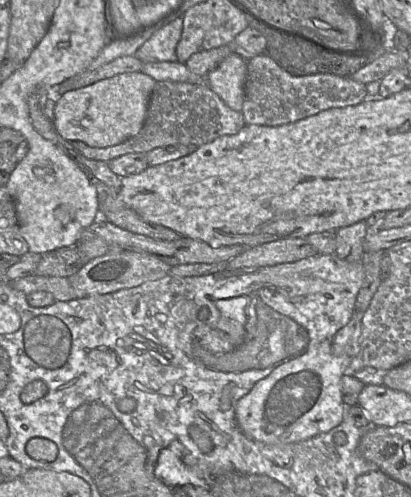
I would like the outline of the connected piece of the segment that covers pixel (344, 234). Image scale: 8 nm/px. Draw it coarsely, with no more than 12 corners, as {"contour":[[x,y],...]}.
{"contour":[[365,221],[338,229],[335,254],[362,261]]}

